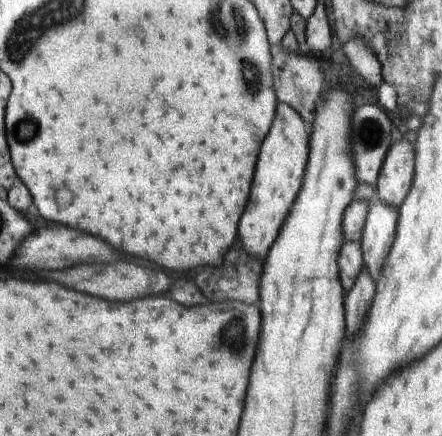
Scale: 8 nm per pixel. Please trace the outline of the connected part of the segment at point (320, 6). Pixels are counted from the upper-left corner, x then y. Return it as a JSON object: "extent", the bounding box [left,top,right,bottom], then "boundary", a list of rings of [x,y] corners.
{"extent":[305,1,332,56],"boundary":[[[317,1],[316,8],[309,16],[305,26],[307,49],[310,53],[320,56],[323,50],[332,44],[332,30],[328,25],[326,8],[322,2]]]}

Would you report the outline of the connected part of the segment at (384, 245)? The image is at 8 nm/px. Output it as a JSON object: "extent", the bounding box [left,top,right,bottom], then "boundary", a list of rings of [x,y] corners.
{"extent":[360,196,398,284],"boundary":[[[376,196],[368,202],[360,242],[364,266],[376,284],[395,239],[398,209],[385,205]]]}

